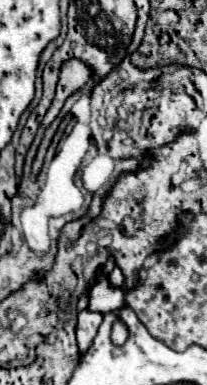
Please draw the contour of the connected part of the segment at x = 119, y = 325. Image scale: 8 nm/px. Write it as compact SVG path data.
M117 320L117 322L113 324L113 344L115 344L115 346L121 346L121 344L125 344L127 336L129 336L129 332L127 332L127 326L125 326L121 320Z

